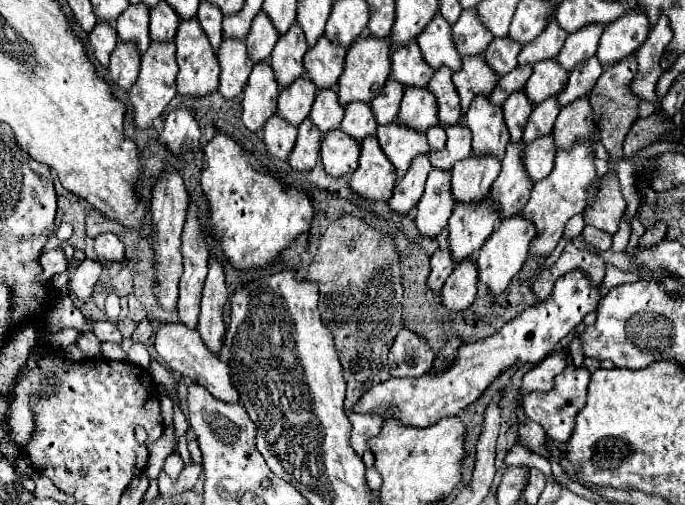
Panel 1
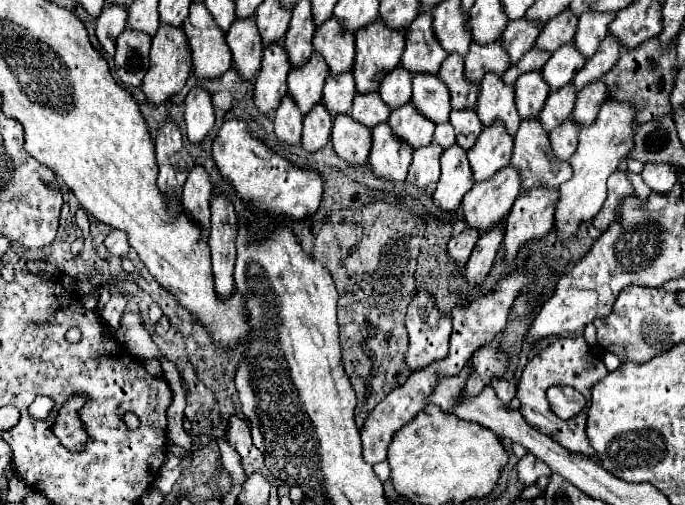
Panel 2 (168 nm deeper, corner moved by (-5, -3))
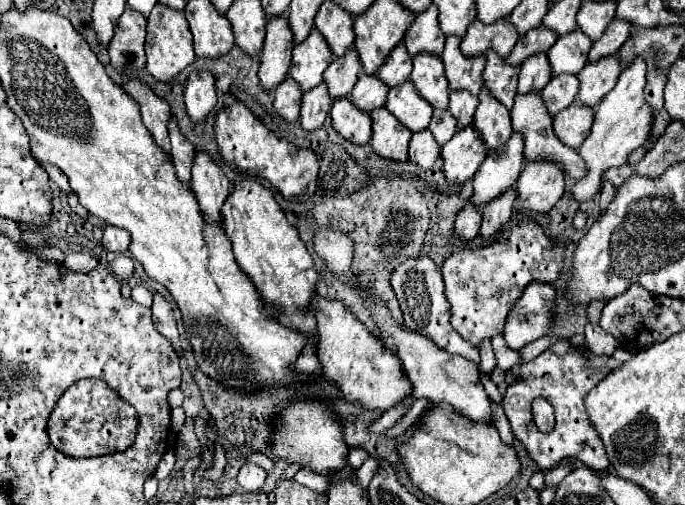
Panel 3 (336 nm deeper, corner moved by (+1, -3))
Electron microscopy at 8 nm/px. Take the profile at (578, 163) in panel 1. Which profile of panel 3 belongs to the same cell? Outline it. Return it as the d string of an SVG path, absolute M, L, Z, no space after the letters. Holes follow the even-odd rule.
M641 57L635 59L627 69L621 71L617 85L597 105L591 133L587 135L583 145L579 147L579 155L587 163L587 175L585 175L585 179L577 181L575 187L571 189L575 201L579 201L579 203L591 201L595 197L595 193L601 189L603 171L607 171L611 167L625 165L629 153L633 153L635 149L639 149L647 141L651 125L653 125L653 111L647 105L645 95L643 95L645 73L647 73L645 61Z

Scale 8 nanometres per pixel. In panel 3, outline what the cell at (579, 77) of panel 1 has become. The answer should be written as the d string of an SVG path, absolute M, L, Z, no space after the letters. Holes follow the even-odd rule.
M613 19L607 27L607 31L603 33L603 37L599 41L593 43L591 51L589 51L589 61L597 61L601 57L607 57L607 55L615 55L621 45L627 41L627 37L631 35L631 23L623 21L623 19Z

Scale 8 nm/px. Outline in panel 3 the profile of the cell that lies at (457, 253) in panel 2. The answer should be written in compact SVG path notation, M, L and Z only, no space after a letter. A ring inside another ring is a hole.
M467 203L459 213L457 213L457 221L455 221L455 235L461 239L473 239L479 235L479 227L481 227L481 211L477 209L477 205Z

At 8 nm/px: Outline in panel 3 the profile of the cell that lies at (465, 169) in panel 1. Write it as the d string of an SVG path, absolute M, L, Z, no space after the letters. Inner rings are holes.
M485 89L479 93L479 107L475 111L473 125L485 141L487 149L505 145L513 135L511 115L507 107L503 103L497 103L497 99L493 99L493 95L489 95L489 91Z

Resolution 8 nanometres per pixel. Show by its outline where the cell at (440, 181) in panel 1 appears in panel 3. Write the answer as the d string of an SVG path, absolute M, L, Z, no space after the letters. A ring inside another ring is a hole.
M473 123L459 129L441 147L443 171L451 183L463 185L467 179L471 179L487 155L485 143L481 143L477 131L473 129L475 129Z

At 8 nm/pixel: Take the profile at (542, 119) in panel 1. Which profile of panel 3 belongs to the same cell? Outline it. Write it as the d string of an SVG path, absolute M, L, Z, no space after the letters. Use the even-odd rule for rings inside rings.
M555 75L547 87L541 91L541 97L549 109L551 115L557 115L561 109L569 107L575 101L575 95L579 91L579 79L577 75Z

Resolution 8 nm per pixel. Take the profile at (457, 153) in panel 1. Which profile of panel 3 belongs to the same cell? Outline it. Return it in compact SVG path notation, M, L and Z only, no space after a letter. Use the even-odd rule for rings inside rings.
M451 91L449 93L449 111L457 119L459 129L467 127L473 121L477 103L479 103L477 95L471 95L469 91Z

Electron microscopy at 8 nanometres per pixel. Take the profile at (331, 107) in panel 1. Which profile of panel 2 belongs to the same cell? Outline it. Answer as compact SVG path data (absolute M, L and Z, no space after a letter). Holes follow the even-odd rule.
M351 71L347 75L337 75L335 79L327 77L321 101L333 117L347 115L351 111L353 97L355 97L355 83L351 83Z

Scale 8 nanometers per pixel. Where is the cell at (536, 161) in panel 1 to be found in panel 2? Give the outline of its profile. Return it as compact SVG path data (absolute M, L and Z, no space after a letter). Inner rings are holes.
M571 121L555 127L555 131L549 133L551 149L557 161L569 161L569 157L577 147L577 135L579 135L579 129L575 129L575 123Z

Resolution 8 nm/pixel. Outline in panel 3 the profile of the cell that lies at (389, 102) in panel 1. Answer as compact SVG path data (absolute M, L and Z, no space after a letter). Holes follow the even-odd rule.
M401 41L401 43L397 43L397 47L387 57L387 63L381 65L377 75L381 75L381 81L385 81L389 87L395 87L395 85L409 79L411 67L413 67L413 59L409 57L405 43Z

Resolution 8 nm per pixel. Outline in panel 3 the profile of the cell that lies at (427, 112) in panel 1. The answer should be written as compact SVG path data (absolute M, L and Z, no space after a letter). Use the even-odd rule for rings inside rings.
M423 53L413 57L413 71L411 81L415 83L415 89L421 93L423 99L427 99L437 109L447 109L449 105L449 85L445 79L443 63L437 55Z

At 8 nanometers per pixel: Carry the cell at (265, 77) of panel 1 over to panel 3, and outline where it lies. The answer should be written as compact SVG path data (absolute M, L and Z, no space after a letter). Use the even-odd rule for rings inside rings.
M277 15L269 19L259 67L259 79L267 91L275 89L287 77L293 47L295 47L293 31L289 27L287 17Z

